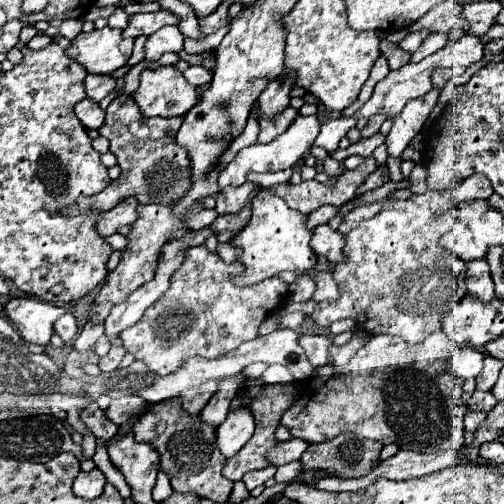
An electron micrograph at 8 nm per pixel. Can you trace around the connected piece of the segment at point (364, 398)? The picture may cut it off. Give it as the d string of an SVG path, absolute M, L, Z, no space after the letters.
M442 331L432 333L428 339L416 345L408 345L404 339L392 335L370 335L368 339L362 337L361 348L350 359L350 363L342 365L326 363L316 371L316 375L310 381L310 387L282 415L280 423L292 433L292 437L304 439L306 443L322 443L340 433L356 433L364 439L380 441L382 445L396 443L400 449L416 453L458 451L464 447L466 411L462 411L464 403L460 399L462 385L456 383L448 373L450 353L454 353L454 349L458 347Z

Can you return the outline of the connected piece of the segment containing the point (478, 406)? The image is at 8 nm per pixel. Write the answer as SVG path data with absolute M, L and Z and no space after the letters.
M474 391L472 397L466 401L466 407L470 411L482 411L482 413L490 413L494 407L496 407L496 401L494 401L494 395L490 391L482 393L482 391Z

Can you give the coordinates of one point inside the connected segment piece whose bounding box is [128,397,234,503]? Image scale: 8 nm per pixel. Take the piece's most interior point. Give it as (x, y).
(189, 455)

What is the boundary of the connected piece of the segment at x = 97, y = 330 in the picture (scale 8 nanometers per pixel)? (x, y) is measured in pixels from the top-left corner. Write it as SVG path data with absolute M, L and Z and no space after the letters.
M87 323L80 335L78 336L74 348L77 350L88 350L96 341L104 334L104 324L100 323L95 326L91 326Z

